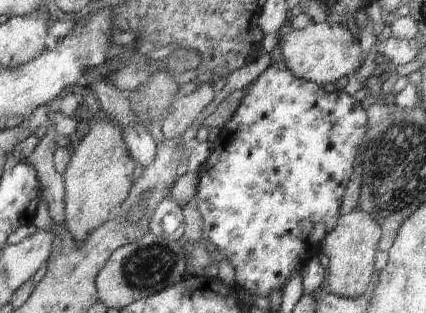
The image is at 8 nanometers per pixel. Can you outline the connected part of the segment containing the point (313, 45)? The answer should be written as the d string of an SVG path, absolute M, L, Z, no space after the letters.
M312 21L307 27L294 30L279 40L283 61L295 77L323 86L335 83L341 77L355 74L361 67L363 51L360 41L341 24L327 21L319 23Z

